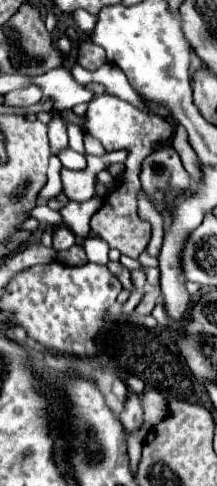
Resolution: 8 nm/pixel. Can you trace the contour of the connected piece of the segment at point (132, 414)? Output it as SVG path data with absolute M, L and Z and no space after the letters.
M129 393L125 401L125 411L121 413L121 425L125 433L135 433L143 425L143 409L141 409L141 399L135 393Z

